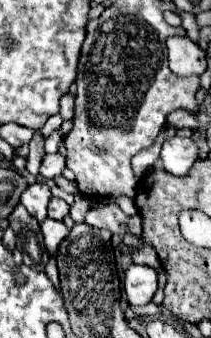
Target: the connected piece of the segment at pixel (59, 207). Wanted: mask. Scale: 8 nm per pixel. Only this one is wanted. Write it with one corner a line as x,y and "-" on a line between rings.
51,198
49,202
49,218
53,220
63,220
69,214
69,204
61,198

